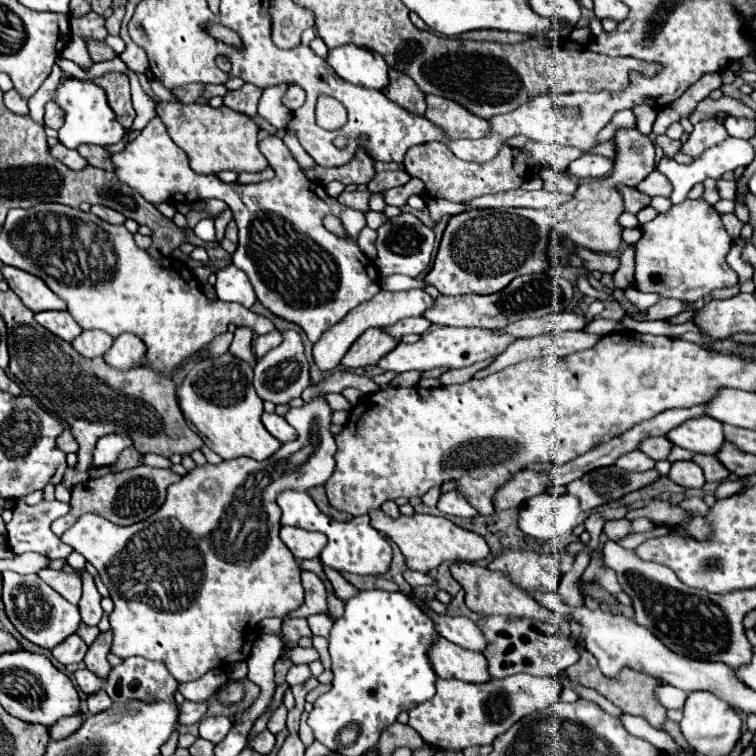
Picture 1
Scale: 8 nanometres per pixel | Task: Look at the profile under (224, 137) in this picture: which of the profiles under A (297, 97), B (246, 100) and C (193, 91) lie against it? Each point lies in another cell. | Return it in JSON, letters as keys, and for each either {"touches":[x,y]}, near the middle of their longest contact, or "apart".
{"A":"apart","B":{"touches":[237,111]},"C":{"touches":[187,103]}}

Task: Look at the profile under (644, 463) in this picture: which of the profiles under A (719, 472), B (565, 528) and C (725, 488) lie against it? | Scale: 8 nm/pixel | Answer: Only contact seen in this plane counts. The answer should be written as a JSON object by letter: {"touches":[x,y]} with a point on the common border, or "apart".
{"A":"apart","B":"apart","C":"apart"}

